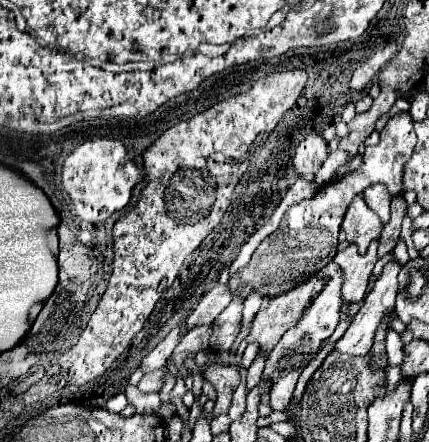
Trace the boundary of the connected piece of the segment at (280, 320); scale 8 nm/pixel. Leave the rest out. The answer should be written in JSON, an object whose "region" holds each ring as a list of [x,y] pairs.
{"region":[[[314,273],[312,277],[308,277],[308,281],[298,283],[294,289],[266,299],[266,307],[254,315],[248,337],[246,337],[248,343],[258,343],[258,347],[260,347],[258,355],[268,355],[274,349],[276,341],[280,341],[280,337],[286,333],[286,329],[290,329],[292,325],[296,325],[296,321],[300,321],[302,313],[308,309],[308,305],[312,305],[312,301],[322,291],[322,287],[324,287],[324,279],[318,273]]]}

